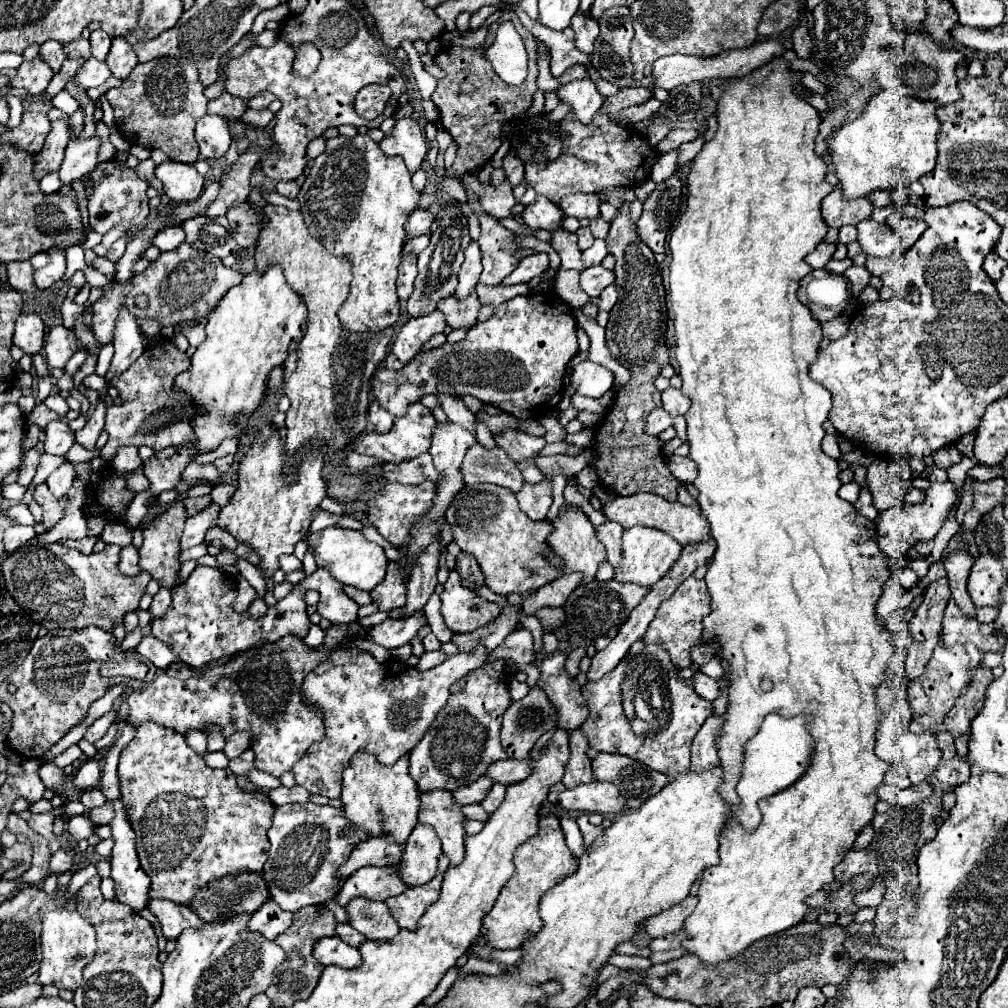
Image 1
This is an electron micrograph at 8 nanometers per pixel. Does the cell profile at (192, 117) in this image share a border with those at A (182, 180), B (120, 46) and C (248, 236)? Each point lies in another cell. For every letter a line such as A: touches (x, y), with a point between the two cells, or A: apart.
A: touches (180, 161)
B: touches (131, 72)
C: apart

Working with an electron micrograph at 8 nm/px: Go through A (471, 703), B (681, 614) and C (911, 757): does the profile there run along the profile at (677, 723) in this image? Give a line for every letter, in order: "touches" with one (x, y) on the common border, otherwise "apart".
A: apart
B: touches (665, 649)
C: apart

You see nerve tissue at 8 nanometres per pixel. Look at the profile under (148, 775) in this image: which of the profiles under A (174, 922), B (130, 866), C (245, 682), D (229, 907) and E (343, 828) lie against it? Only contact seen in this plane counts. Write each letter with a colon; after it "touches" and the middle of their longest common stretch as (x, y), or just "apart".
A: touches (169, 900)
B: touches (135, 848)
C: touches (161, 725)
D: touches (223, 877)
E: touches (268, 839)

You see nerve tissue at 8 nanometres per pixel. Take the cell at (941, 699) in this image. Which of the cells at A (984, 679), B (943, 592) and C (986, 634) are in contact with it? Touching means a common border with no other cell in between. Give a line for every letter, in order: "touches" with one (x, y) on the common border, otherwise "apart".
A: touches (955, 701)
B: touches (927, 662)
C: touches (951, 644)

